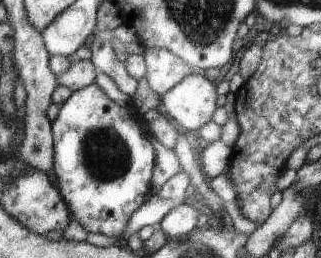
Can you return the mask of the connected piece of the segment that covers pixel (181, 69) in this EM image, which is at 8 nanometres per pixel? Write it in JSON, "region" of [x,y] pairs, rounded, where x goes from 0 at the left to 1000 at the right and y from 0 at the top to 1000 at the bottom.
{"region":[[[464,186],[445,213],[464,337],[498,372],[607,275],[573,229],[514,186]]]}

